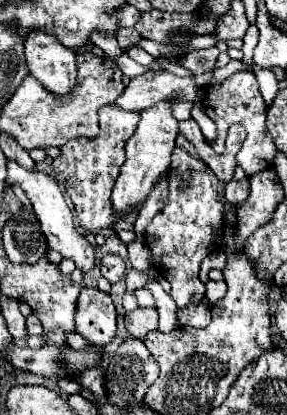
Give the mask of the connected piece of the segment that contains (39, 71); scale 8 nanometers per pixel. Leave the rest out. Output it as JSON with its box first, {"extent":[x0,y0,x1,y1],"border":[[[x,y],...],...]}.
{"extent":[25,30,77,94],"border":[[[31,30],[25,36],[25,56],[29,74],[53,94],[69,94],[77,78],[77,54],[63,46],[53,34]]]}

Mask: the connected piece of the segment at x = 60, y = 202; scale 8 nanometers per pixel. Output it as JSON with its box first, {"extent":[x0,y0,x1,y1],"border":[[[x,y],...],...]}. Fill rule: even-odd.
{"extent":[5,160,95,274],"border":[[[7,160],[7,178],[5,178],[5,184],[9,188],[19,186],[27,194],[27,198],[29,198],[33,210],[35,210],[35,216],[37,216],[37,220],[41,224],[41,230],[43,230],[45,238],[49,240],[49,246],[53,250],[57,250],[63,258],[71,258],[77,264],[77,268],[81,268],[87,274],[93,268],[95,250],[85,240],[85,236],[81,236],[77,232],[77,228],[73,224],[73,214],[71,214],[71,210],[69,210],[69,206],[65,202],[61,186],[51,176],[47,176],[47,174],[43,174],[39,170],[27,170],[27,168],[19,166],[17,162],[11,162],[11,160]]]}

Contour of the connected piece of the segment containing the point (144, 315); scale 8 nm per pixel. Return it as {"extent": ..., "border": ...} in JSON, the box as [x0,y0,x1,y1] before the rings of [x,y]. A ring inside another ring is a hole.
{"extent":[125,310,157,340],"border":[[[133,310],[125,314],[125,328],[133,338],[145,340],[149,330],[157,328],[157,312],[155,310]]]}

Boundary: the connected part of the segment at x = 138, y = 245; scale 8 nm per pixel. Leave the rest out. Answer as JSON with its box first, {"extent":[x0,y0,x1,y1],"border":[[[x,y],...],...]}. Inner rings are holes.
{"extent":[127,236,153,272],"border":[[[135,236],[135,240],[127,244],[127,252],[129,252],[129,262],[131,262],[131,266],[133,266],[135,270],[147,272],[147,270],[153,266],[145,238]]]}

